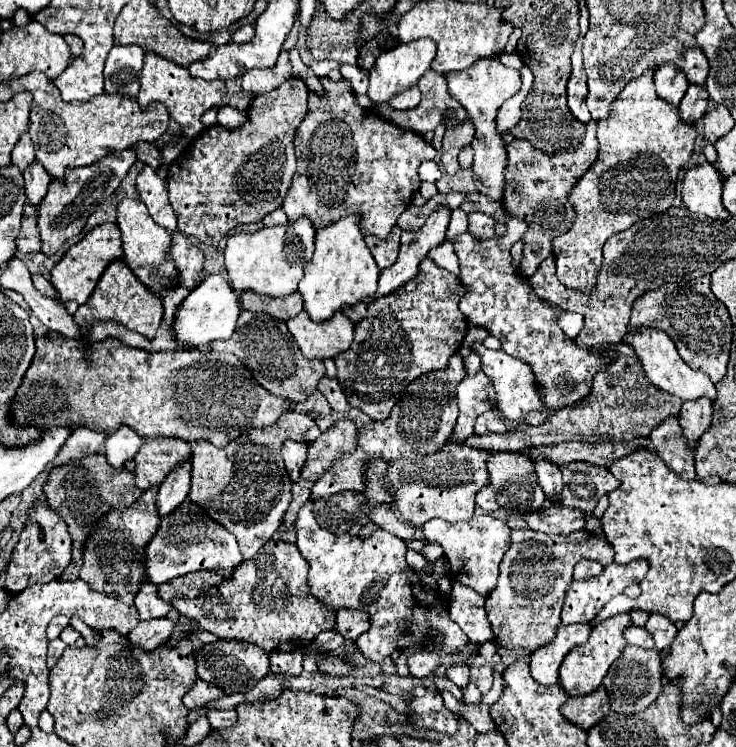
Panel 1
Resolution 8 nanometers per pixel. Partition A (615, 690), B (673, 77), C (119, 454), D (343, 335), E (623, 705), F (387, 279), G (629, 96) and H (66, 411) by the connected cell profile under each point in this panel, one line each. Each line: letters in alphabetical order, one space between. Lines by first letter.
A E
B
C
D
F
G
H

